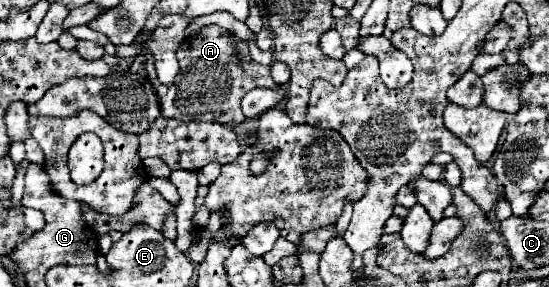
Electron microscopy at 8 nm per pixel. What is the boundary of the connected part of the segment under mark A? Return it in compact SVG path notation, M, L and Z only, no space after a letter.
M204 26L202 30L190 34L178 48L178 62L180 62L180 72L174 78L172 84L162 84L156 76L152 54L144 50L144 44L132 44L132 46L120 46L118 56L122 54L142 54L146 58L146 72L150 84L156 88L160 106L162 106L162 116L164 118L176 118L182 122L190 120L202 120L202 122L220 122L220 124L242 124L246 116L242 114L240 100L244 98L246 92L266 86L266 88L276 88L272 76L270 76L270 66L256 64L250 58L250 50L246 42L240 42L234 38L228 30L220 26Z

